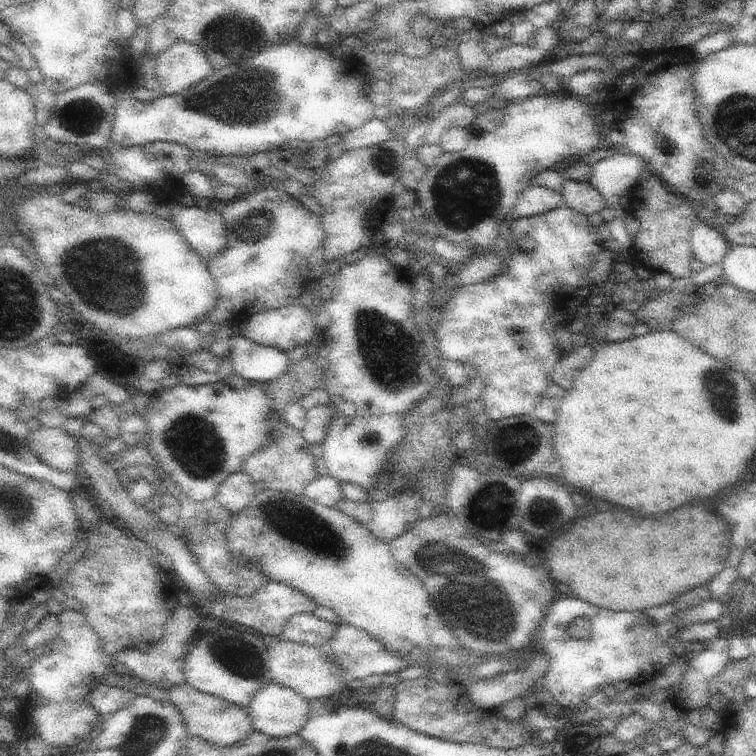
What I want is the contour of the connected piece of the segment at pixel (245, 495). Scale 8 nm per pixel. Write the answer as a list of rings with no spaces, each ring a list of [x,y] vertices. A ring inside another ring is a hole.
[[[243,470],[235,472],[222,483],[215,497],[226,510],[232,514],[239,513],[253,501],[256,493],[254,483]]]

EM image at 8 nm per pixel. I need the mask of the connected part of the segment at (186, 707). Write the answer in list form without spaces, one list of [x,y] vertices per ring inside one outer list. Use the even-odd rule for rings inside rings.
[[[186,682],[174,685],[166,692],[168,700],[180,711],[191,737],[197,736],[220,746],[230,746],[246,741],[254,730],[248,710],[240,705],[202,692]]]

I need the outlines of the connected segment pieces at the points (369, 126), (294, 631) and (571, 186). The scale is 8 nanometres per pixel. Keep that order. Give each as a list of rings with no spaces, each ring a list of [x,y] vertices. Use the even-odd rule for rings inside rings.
[[[374,116],[364,126],[352,129],[342,135],[346,151],[357,151],[364,147],[373,147],[396,136],[385,123],[384,119]]]
[[[300,613],[290,618],[279,637],[301,645],[323,648],[333,634],[334,625],[331,622],[317,618],[313,613]]]
[[[566,178],[561,190],[565,205],[587,217],[608,207],[600,191],[590,182]]]

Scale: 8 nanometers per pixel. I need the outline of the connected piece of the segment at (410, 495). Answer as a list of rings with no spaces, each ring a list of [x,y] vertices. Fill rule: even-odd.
[[[408,490],[400,496],[392,495],[381,503],[370,503],[373,508],[373,519],[369,524],[372,534],[390,544],[401,534],[408,532],[418,518],[418,506],[422,500],[418,492]]]

